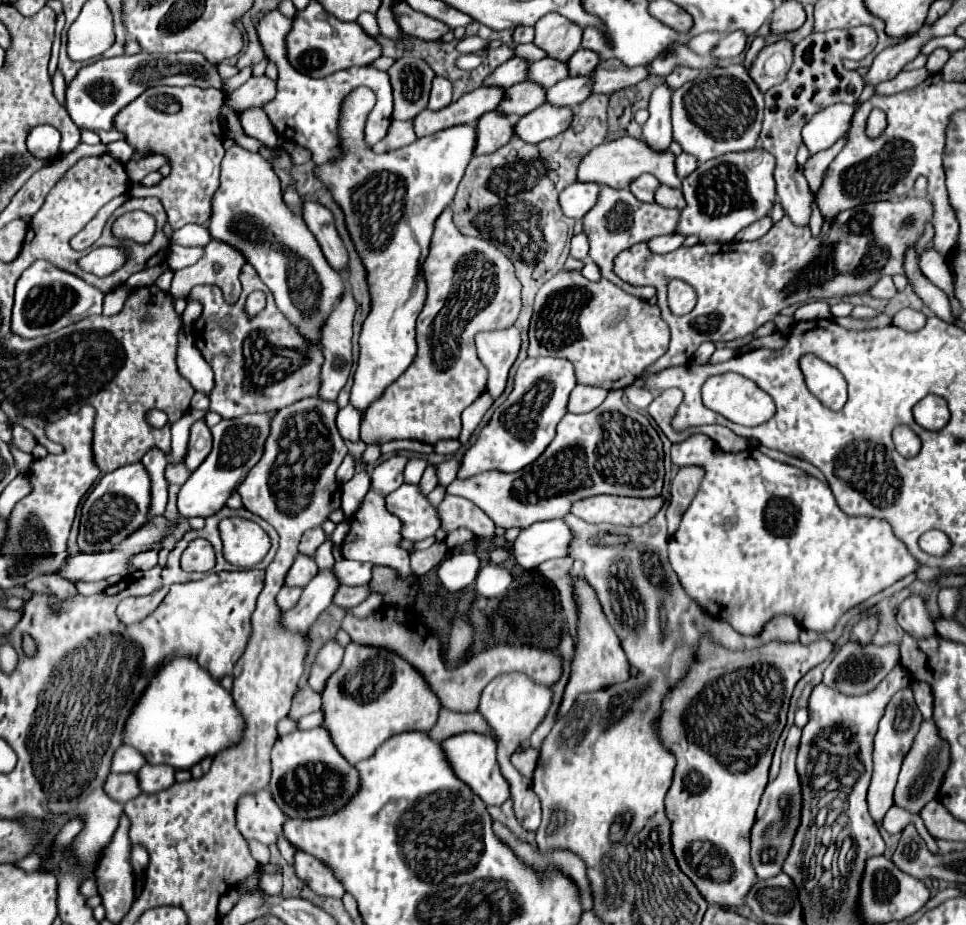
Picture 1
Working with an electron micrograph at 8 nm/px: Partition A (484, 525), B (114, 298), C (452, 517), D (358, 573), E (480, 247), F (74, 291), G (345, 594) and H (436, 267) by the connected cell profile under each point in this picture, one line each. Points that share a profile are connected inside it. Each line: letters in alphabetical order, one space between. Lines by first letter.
A C
B
D
E H
F
G

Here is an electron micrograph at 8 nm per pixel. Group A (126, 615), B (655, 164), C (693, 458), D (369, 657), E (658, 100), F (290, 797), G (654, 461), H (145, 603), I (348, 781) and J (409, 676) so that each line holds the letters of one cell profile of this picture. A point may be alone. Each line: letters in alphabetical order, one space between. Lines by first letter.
A H
B
C
D J
E
F I
G

